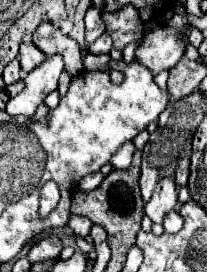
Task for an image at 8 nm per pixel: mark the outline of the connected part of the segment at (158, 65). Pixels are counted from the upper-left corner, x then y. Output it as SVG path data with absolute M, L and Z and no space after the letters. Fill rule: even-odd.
M159 26L141 40L135 58L153 74L159 74L161 70L171 70L181 60L187 44L189 44L187 26L181 30L175 30L171 26Z

